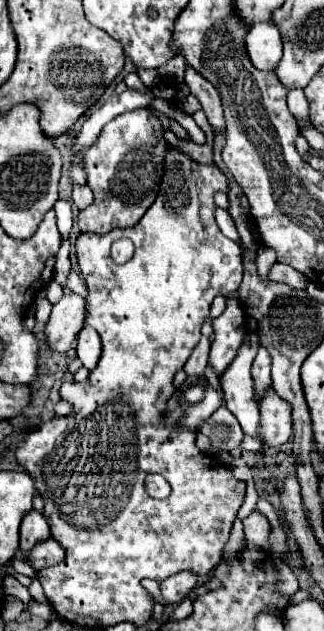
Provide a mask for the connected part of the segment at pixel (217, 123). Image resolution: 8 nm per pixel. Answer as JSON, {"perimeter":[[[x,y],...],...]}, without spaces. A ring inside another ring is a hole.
{"perimeter":[[[187,66],[185,72],[185,84],[191,88],[191,94],[199,98],[199,102],[203,104],[203,112],[213,128],[215,140],[213,140],[213,158],[215,158],[215,166],[229,176],[227,166],[221,160],[221,150],[225,144],[225,116],[223,116],[223,106],[221,106],[221,98],[219,92],[215,90],[215,86],[207,80],[203,80],[203,76],[199,76],[193,68]]]}

